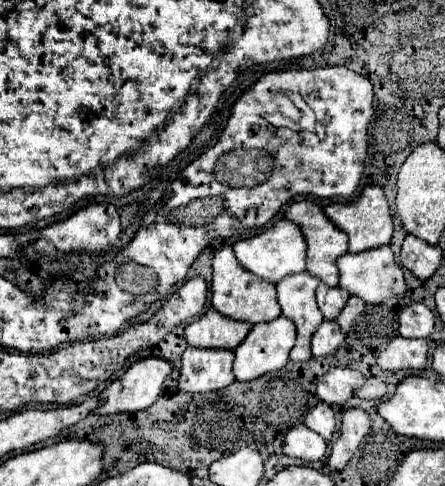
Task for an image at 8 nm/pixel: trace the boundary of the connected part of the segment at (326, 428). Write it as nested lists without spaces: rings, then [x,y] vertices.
[[[318,402],[318,404],[306,414],[304,424],[306,424],[310,430],[318,432],[324,440],[332,440],[334,426],[336,426],[334,410],[332,410],[326,402]]]

